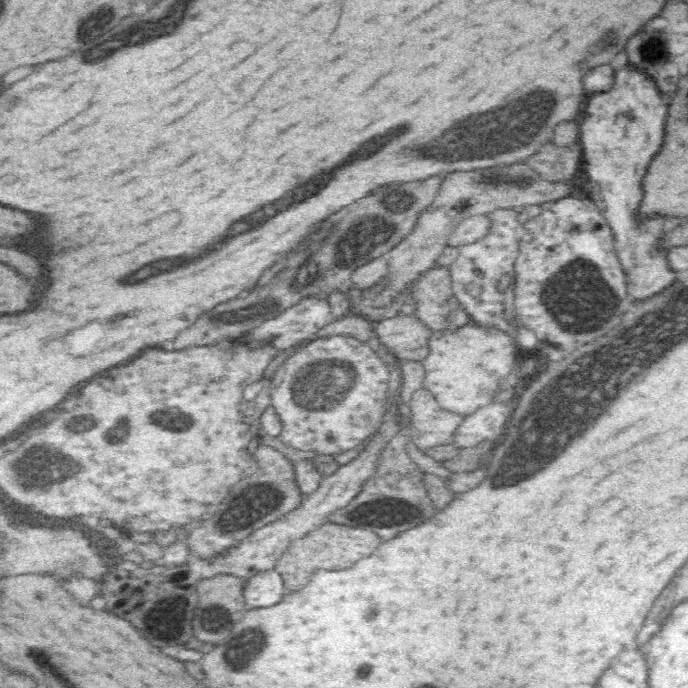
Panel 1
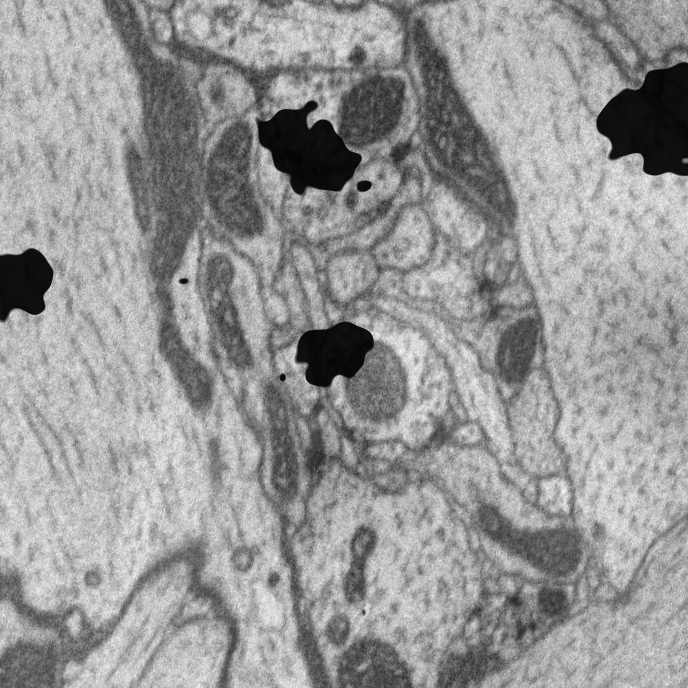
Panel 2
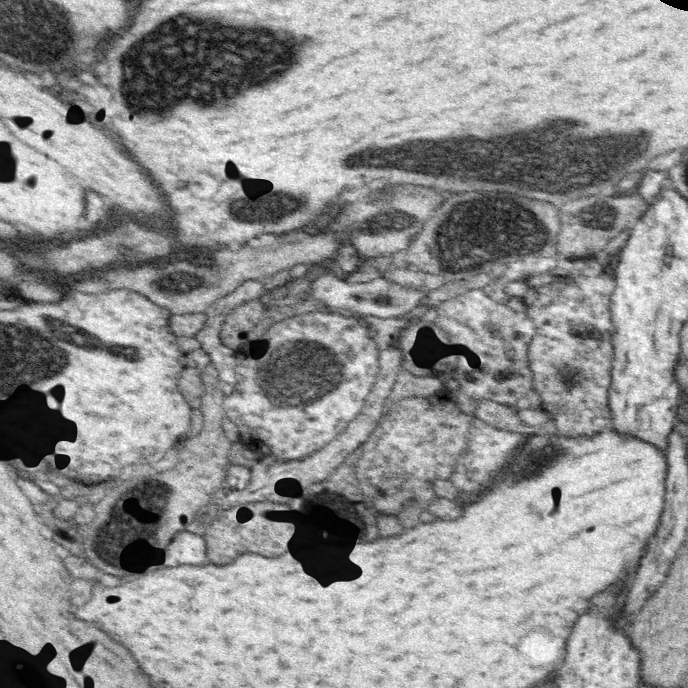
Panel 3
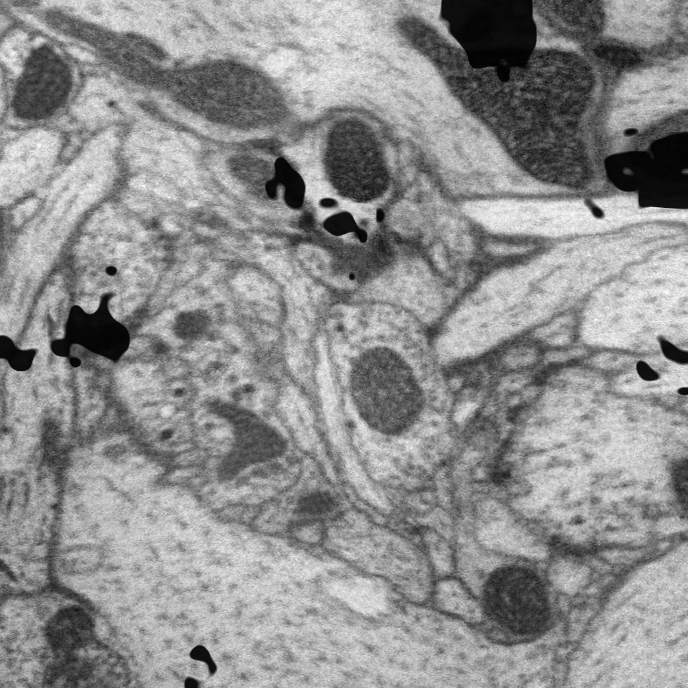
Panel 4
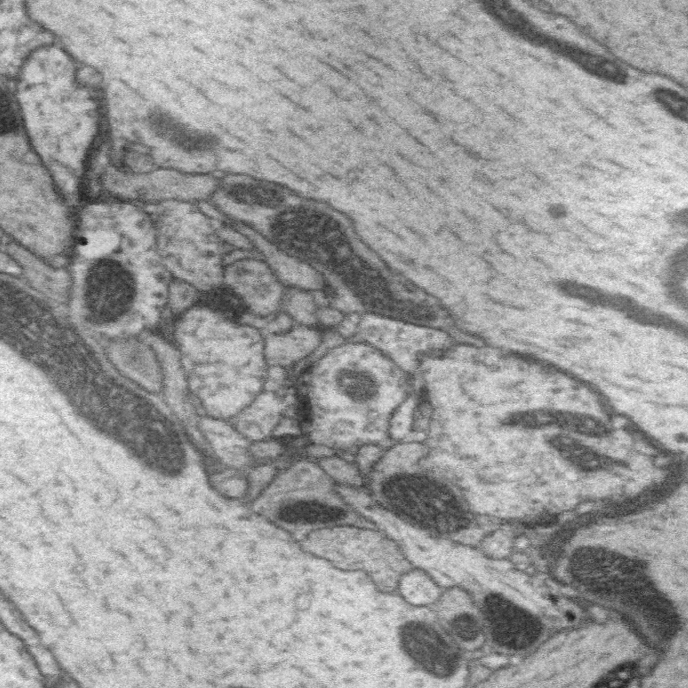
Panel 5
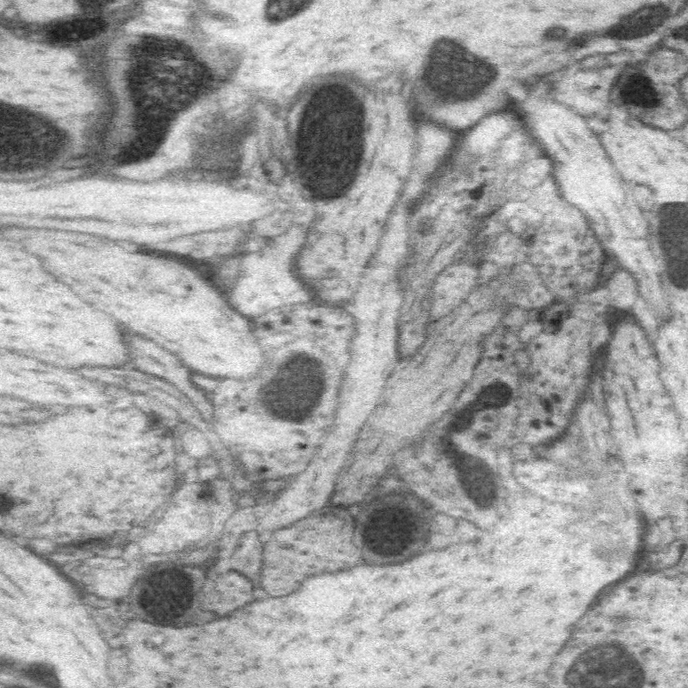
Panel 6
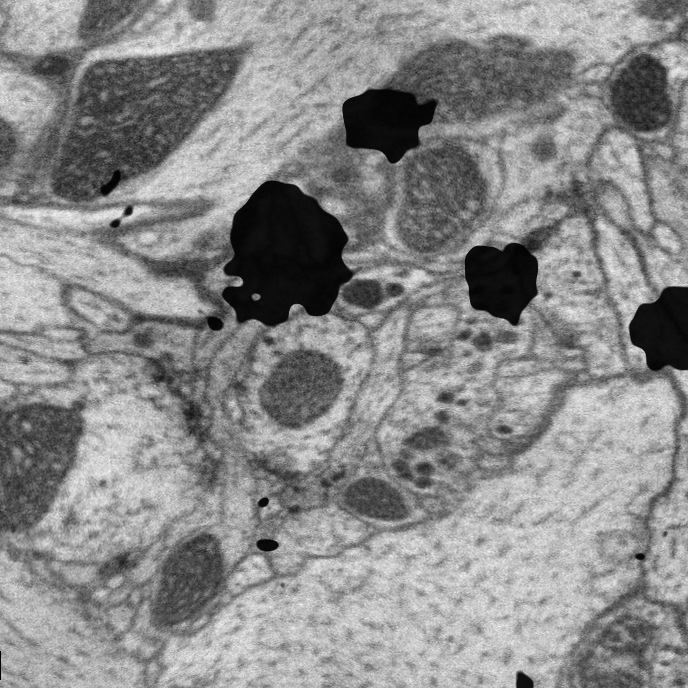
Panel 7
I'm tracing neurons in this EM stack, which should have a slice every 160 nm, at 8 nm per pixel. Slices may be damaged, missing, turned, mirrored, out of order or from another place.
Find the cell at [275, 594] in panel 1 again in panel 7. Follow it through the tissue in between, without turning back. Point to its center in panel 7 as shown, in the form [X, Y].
[252, 570]

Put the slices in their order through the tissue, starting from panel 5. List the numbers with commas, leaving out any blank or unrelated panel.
5, 1, 2, 3, 7, 4, 6

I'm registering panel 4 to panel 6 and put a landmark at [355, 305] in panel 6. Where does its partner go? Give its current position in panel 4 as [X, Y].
[342, 298]

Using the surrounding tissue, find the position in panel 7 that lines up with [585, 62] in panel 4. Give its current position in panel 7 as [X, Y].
[99, 63]

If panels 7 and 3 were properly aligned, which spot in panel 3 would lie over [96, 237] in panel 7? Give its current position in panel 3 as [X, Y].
[146, 168]

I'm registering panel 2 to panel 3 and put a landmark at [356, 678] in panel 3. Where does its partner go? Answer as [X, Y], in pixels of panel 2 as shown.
[677, 326]

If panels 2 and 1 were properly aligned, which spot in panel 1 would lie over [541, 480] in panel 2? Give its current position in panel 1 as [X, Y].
[269, 571]

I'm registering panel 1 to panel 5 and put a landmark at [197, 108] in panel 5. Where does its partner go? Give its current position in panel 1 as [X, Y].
[490, 108]

